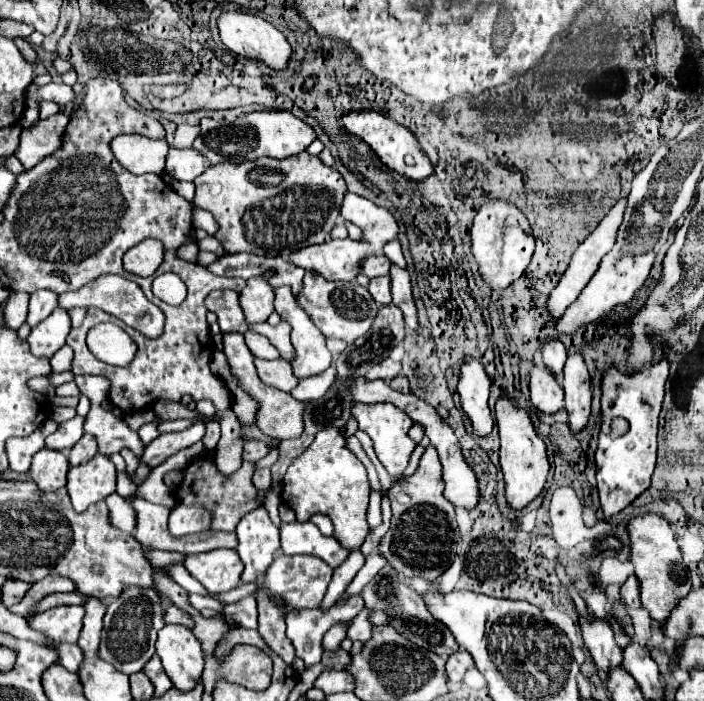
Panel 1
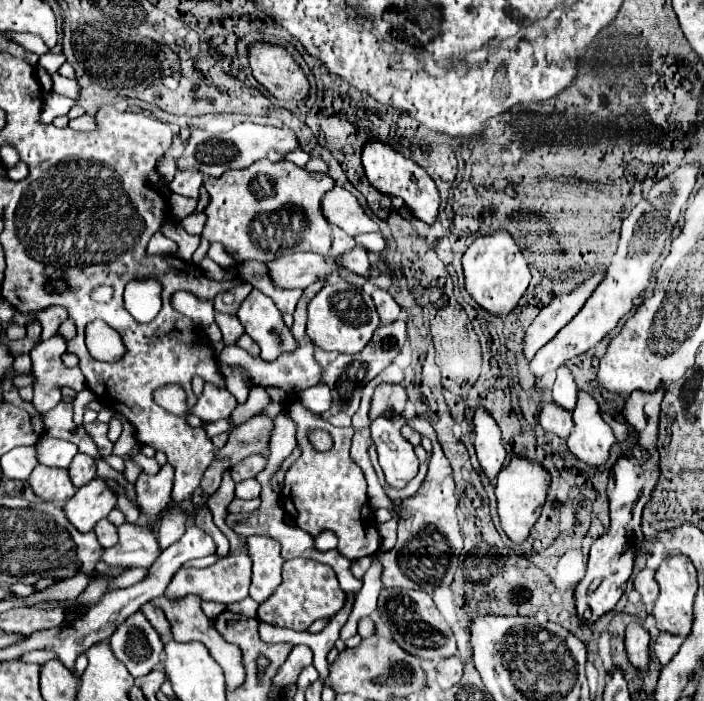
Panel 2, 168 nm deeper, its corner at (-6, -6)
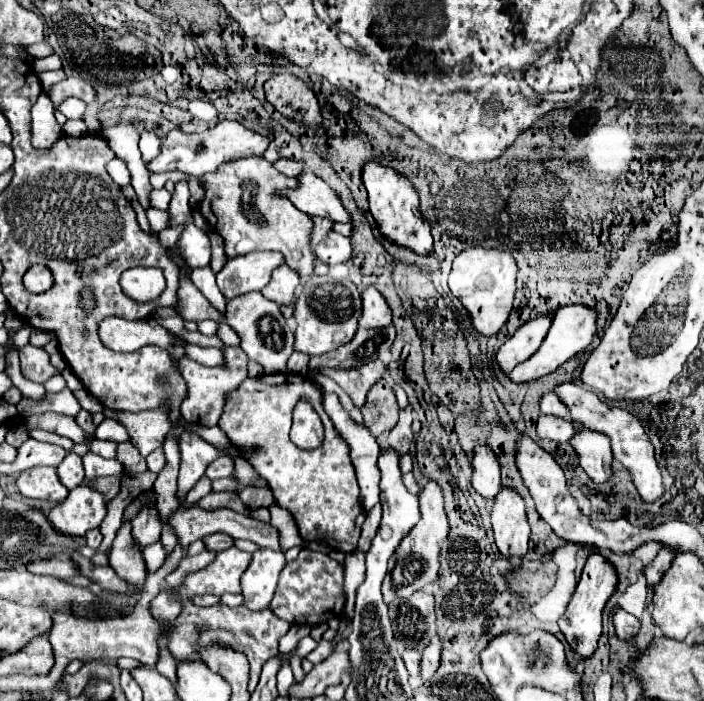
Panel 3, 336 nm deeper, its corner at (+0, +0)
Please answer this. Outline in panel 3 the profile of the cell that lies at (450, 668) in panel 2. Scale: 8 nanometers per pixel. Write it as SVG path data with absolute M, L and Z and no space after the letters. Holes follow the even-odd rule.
M433 640L423 650L423 658L421 658L421 678L423 680L429 680L435 674L435 670L439 668L439 660L441 660L441 642Z

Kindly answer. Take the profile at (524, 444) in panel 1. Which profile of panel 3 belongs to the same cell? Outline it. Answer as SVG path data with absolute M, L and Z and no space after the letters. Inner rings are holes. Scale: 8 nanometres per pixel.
M503 488L495 498L491 522L497 550L507 560L521 560L529 550L529 524L523 498L517 492Z

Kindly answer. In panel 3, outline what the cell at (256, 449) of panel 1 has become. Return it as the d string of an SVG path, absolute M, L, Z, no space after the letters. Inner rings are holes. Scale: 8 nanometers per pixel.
M221 456L215 462L211 462L205 470L205 476L209 480L217 480L217 478L227 478L233 474L233 460L229 456Z

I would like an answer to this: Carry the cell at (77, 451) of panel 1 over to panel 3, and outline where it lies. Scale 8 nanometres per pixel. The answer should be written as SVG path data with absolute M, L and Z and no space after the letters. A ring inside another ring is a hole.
M67 454L65 460L57 466L57 474L59 474L59 480L61 480L69 490L73 490L75 486L79 486L79 484L85 480L83 466L81 466L81 456L77 456L77 454Z

